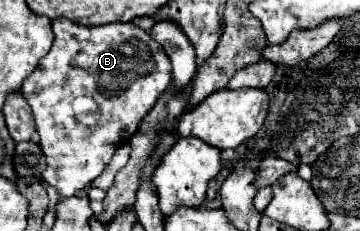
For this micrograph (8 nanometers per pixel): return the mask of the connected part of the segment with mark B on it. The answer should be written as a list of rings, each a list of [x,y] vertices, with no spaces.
[[[58,17],[52,21],[52,31],[52,49],[22,81],[20,91],[32,107],[36,131],[40,135],[40,149],[46,157],[42,179],[58,191],[58,201],[62,201],[66,197],[74,197],[82,189],[90,189],[92,181],[110,163],[114,151],[138,131],[146,113],[154,107],[158,97],[170,85],[170,61],[162,45],[158,45],[158,41],[154,41],[144,29],[132,23],[82,27],[70,19]]]

